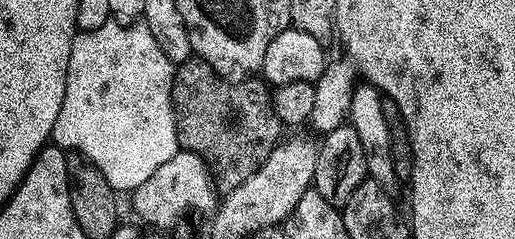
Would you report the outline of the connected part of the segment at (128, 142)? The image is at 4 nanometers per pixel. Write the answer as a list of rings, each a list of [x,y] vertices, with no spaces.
[[[110,20],[106,21],[101,27],[97,27],[97,31],[76,32],[75,42],[71,45],[71,54],[69,55],[69,71],[65,83],[65,103],[61,103],[61,111],[57,114],[57,123],[53,123],[51,141],[64,151],[74,151],[80,153],[85,159],[89,159],[95,164],[97,171],[101,171],[101,175],[105,175],[105,179],[109,179],[109,187],[113,187],[116,191],[123,191],[123,189],[133,191],[137,187],[141,187],[163,163],[169,163],[169,159],[173,159],[173,155],[180,152],[177,131],[175,130],[175,112],[171,106],[175,70],[176,66],[172,65],[165,55],[165,51],[161,51],[161,47],[157,47],[157,39],[153,39],[153,31],[149,31],[149,27],[142,23],[119,25],[116,21]]]

